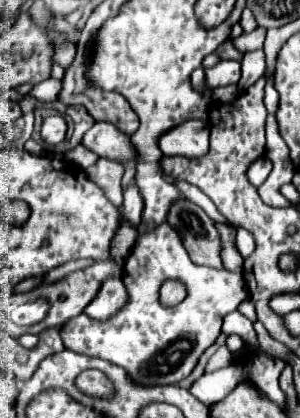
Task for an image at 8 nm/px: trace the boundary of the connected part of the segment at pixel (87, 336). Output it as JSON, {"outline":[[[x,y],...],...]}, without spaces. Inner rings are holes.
{"outline":[[[168,222],[156,226],[152,232],[138,238],[138,242],[134,244],[134,248],[124,264],[122,278],[124,278],[124,286],[128,290],[128,302],[118,310],[118,314],[114,314],[108,320],[94,320],[94,318],[88,318],[86,314],[80,314],[64,326],[62,338],[70,350],[82,352],[86,356],[102,358],[106,362],[112,362],[112,364],[124,368],[128,378],[138,386],[168,386],[168,384],[178,384],[180,380],[184,380],[194,370],[202,352],[216,342],[220,328],[222,328],[222,318],[228,312],[236,310],[244,300],[248,300],[248,292],[246,292],[244,280],[242,280],[242,274],[194,264],[190,260],[186,248],[180,242],[180,234]],[[166,280],[178,280],[188,290],[188,296],[172,308],[162,306],[162,302],[158,298],[160,286]]]}

